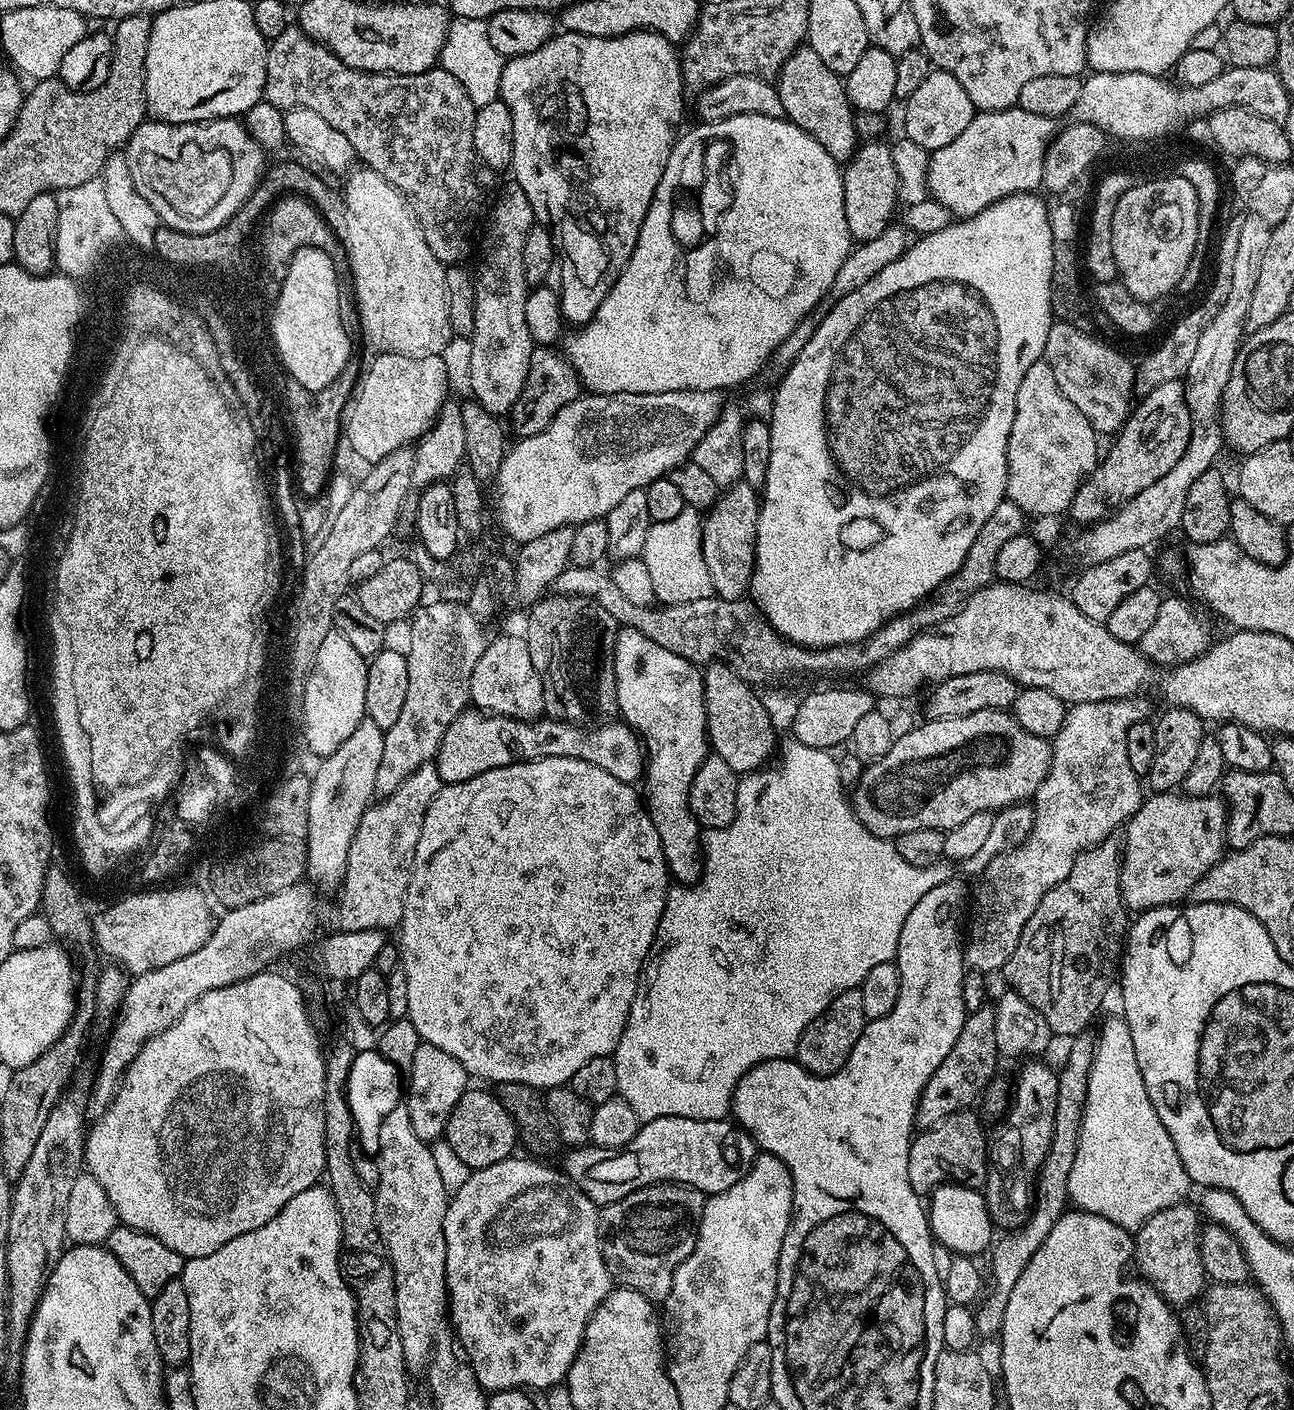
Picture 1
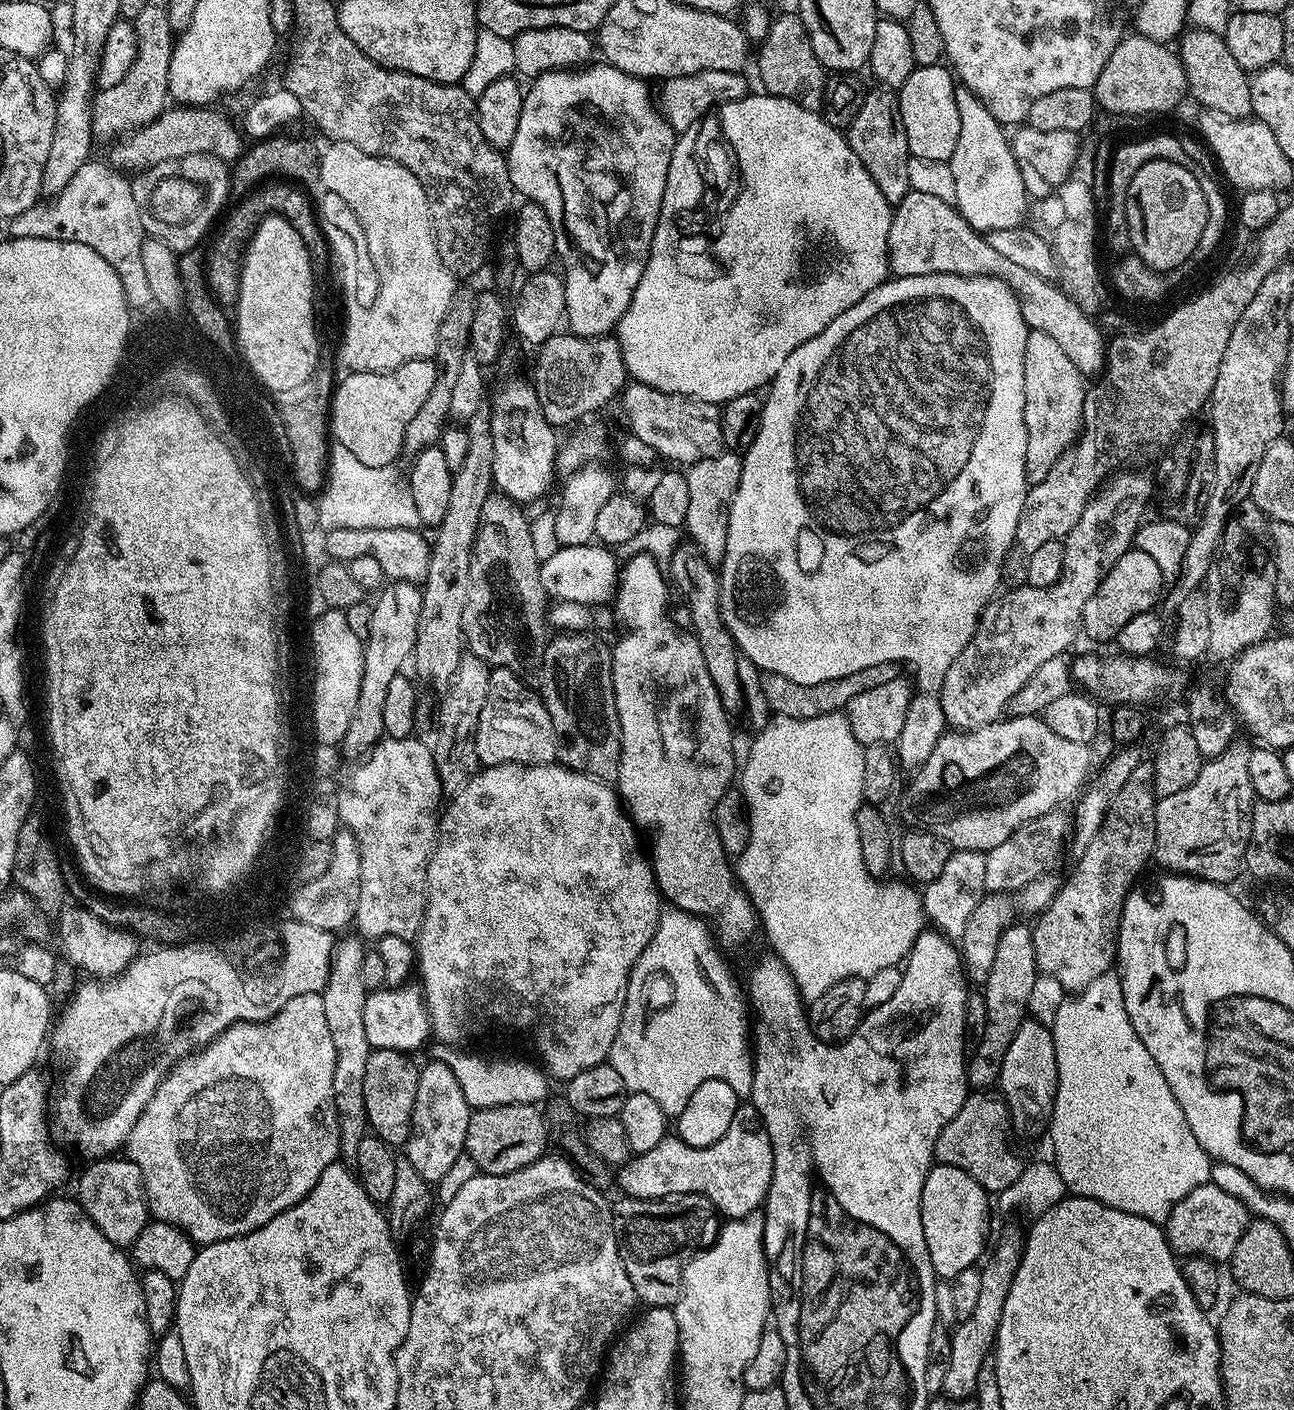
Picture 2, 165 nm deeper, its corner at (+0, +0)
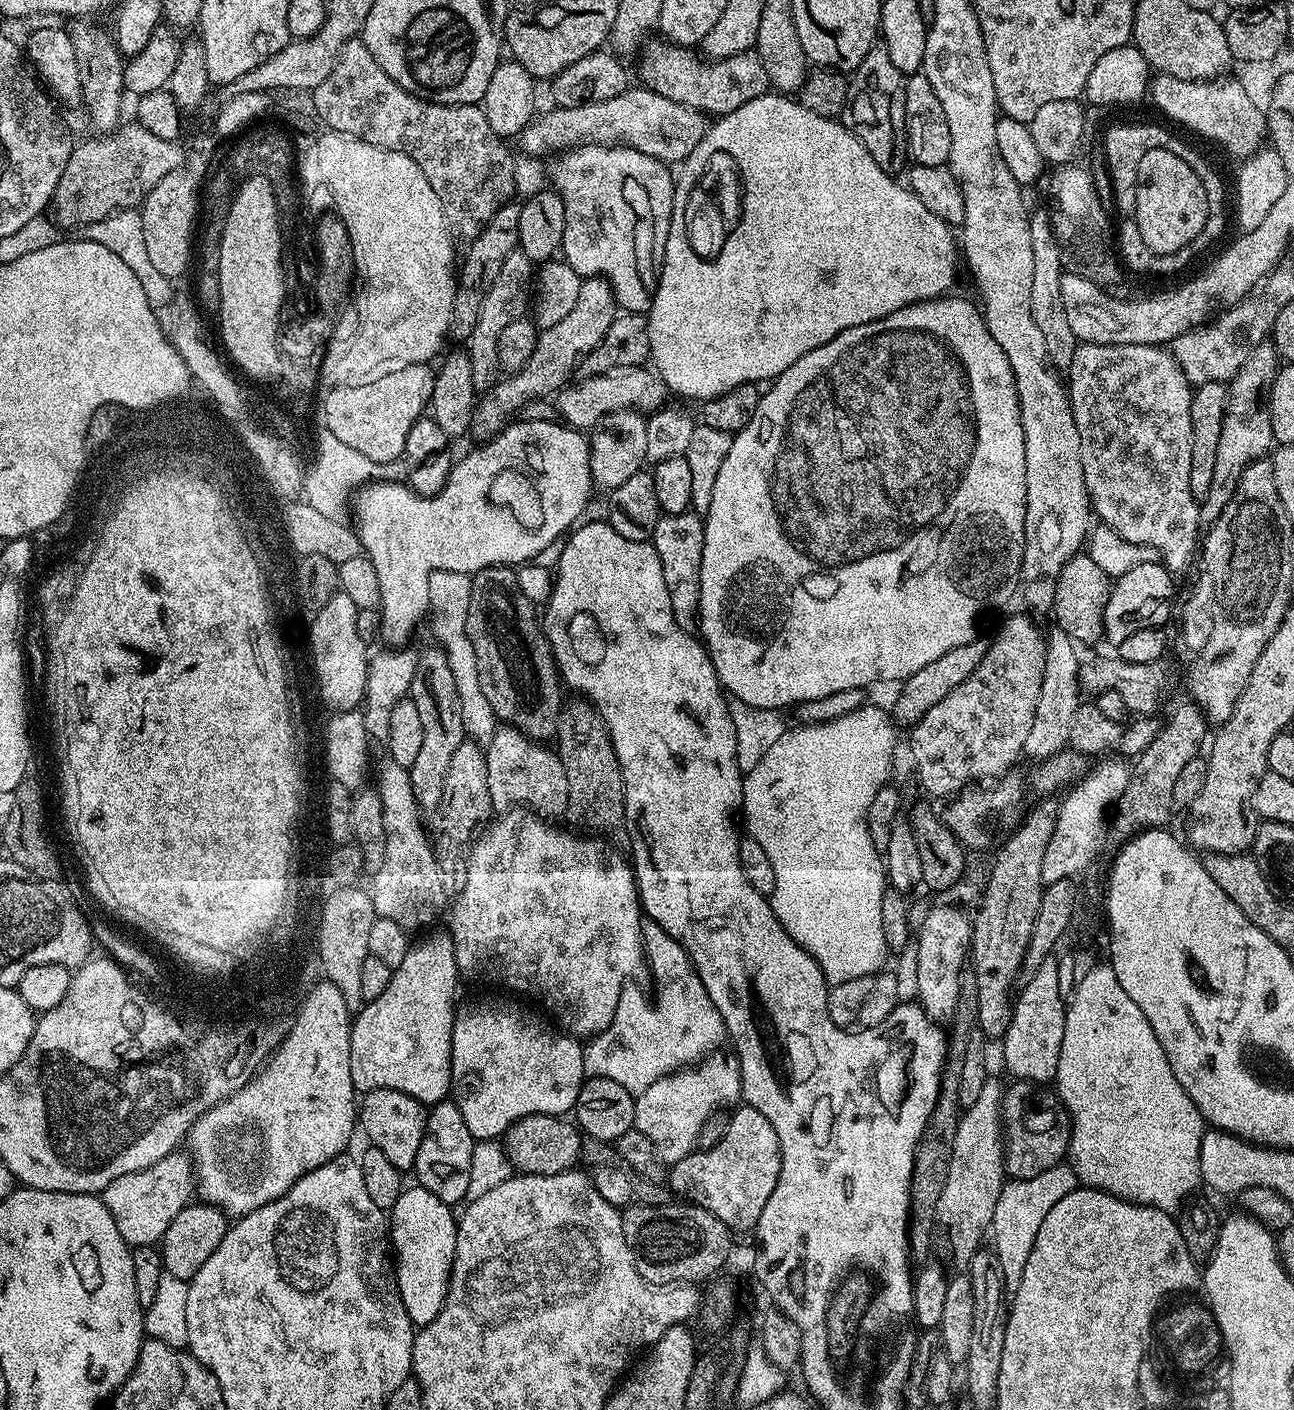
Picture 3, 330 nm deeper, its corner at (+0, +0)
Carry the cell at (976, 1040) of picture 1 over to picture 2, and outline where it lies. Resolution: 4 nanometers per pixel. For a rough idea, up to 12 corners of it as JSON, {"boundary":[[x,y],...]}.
{"boundary":[[1032,928],[998,942],[982,993],[988,1025],[967,1061],[973,1089],[999,1081],[1038,975]]}

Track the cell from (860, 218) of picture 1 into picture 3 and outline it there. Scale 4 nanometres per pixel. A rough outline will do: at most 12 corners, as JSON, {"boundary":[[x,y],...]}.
{"boundary":[[873,46],[848,76],[844,127],[882,170],[910,160],[905,73]]}

